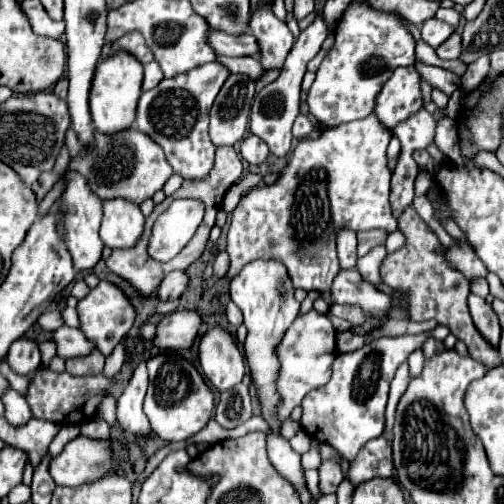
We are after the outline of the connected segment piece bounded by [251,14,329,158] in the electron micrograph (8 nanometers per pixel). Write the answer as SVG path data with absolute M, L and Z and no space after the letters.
M317 14L315 22L307 28L307 30L301 30L297 42L293 44L285 64L283 64L283 70L281 70L281 76L267 84L261 92L255 94L255 100L253 100L253 108L251 108L251 134L259 136L267 146L269 146L269 152L275 154L277 158L285 158L289 152L291 152L291 146L293 146L293 134L291 134L291 126L299 114L299 94L301 94L301 80L303 80L303 74L307 72L307 62L319 52L323 40L329 36L329 28L325 26L323 22L323 16Z

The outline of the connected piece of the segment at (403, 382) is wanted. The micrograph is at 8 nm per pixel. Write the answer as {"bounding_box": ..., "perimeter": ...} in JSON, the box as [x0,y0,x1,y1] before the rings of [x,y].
{"bounding_box":[385,362,411,440],"perimeter":[[[403,362],[403,366],[397,368],[397,374],[391,382],[391,392],[389,392],[389,404],[387,404],[387,432],[385,436],[391,440],[391,424],[395,422],[395,408],[397,408],[397,402],[401,398],[401,394],[405,392],[407,384],[409,384],[411,376],[409,376],[409,364]]]}

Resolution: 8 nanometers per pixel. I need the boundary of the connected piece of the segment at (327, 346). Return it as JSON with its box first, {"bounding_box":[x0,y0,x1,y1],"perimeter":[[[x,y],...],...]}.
{"bounding_box":[279,310,337,420],"perimeter":[[[309,310],[301,314],[291,328],[287,330],[283,342],[279,344],[279,360],[281,360],[281,376],[279,376],[279,394],[283,394],[283,406],[279,406],[279,420],[289,418],[295,406],[301,404],[303,396],[319,386],[325,386],[331,378],[331,364],[337,356],[335,328],[325,314]]]}

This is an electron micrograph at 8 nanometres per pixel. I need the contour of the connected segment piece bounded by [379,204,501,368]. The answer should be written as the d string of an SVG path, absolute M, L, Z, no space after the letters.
M409 204L403 214L399 216L399 230L405 236L405 244L397 250L385 256L381 262L381 280L401 292L409 294L411 302L411 320L423 322L425 318L433 318L439 324L445 324L451 328L451 332L457 336L457 340L465 342L469 348L469 356L483 362L485 368L495 368L501 364L499 352L491 348L487 340L481 338L481 334L475 330L469 308L467 308L467 296L469 296L469 282L459 274L457 270L451 270L447 262L443 262L443 246L437 240L437 236L429 230L429 226L417 216L415 208Z

